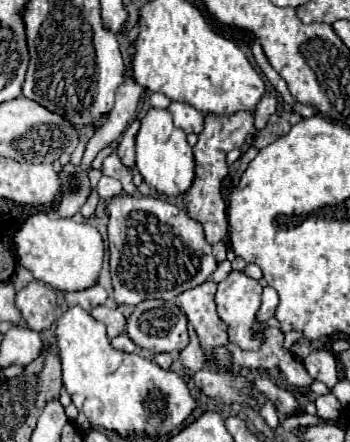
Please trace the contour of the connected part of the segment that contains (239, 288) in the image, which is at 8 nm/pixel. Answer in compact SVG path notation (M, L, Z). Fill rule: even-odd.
M232 270L222 282L218 282L218 290L216 290L218 316L228 328L228 340L240 346L242 350L258 350L262 344L262 332L268 330L268 324L264 324L262 330L256 330L256 324L258 324L256 314L258 314L260 302L262 302L262 286L258 284L258 280L248 278L244 272Z

